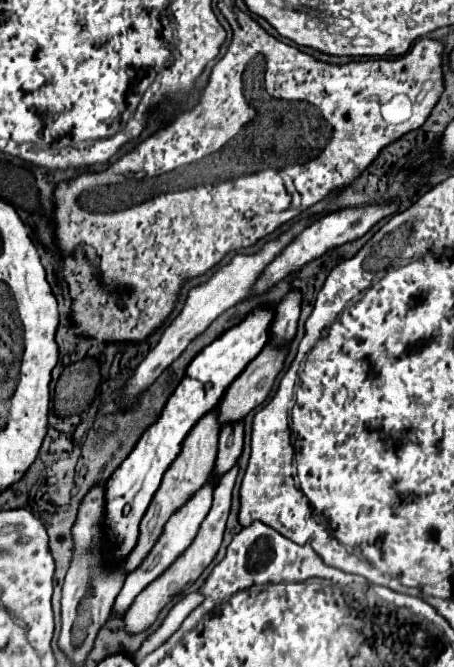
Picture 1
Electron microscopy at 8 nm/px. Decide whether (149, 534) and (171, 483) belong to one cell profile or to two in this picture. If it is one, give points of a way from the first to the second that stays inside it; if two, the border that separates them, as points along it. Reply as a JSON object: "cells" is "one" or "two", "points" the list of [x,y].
{"cells":"one","points":[[155,532]]}

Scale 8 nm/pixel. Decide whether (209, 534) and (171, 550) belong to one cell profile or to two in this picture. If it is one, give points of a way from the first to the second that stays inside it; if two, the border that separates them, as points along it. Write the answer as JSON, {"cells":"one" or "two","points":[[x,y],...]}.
{"cells":"two","points":[[140,595],[140,592],[145,587],[148,587],[156,578],[164,574],[192,545],[200,531],[202,522],[206,519],[212,507],[215,485]]}

